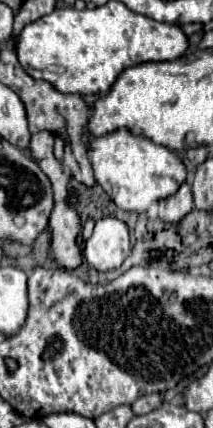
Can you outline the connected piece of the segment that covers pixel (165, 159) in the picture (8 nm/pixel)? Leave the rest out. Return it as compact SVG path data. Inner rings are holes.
M119 129L105 137L91 141L89 161L93 163L95 181L125 211L143 213L153 201L167 199L177 193L179 185L187 181L187 169L183 161L163 145L155 145L151 139L133 135L127 129Z

